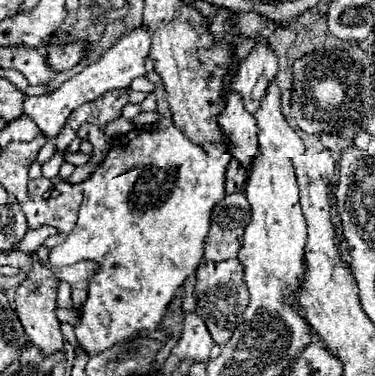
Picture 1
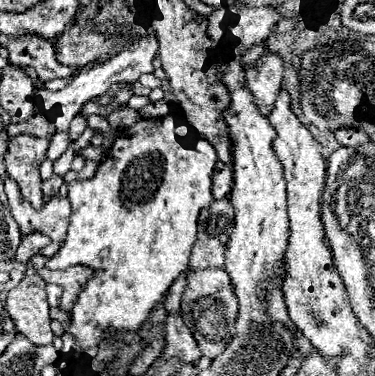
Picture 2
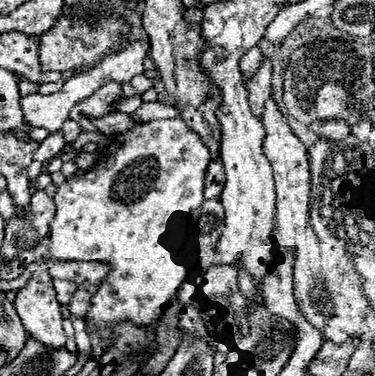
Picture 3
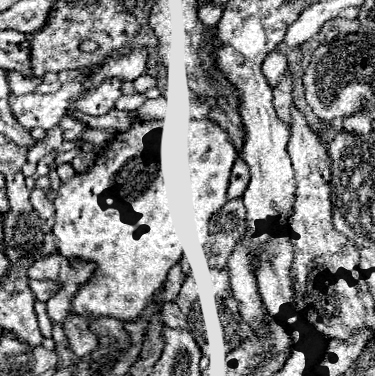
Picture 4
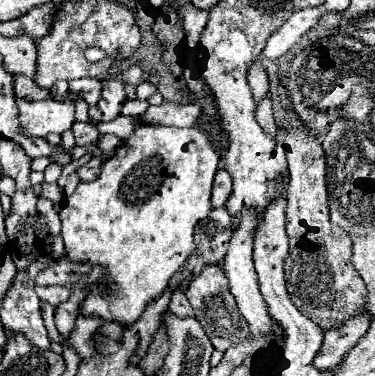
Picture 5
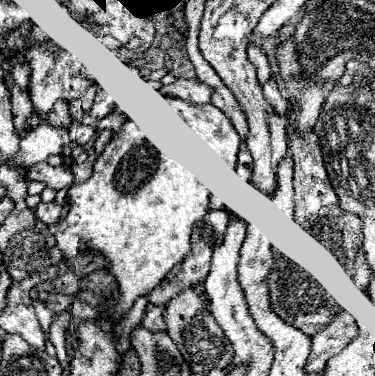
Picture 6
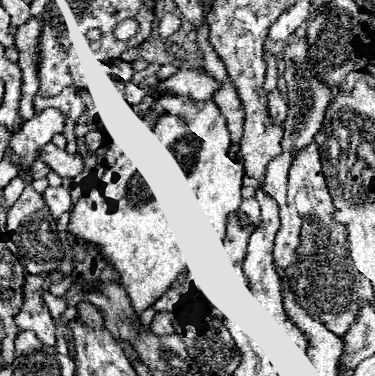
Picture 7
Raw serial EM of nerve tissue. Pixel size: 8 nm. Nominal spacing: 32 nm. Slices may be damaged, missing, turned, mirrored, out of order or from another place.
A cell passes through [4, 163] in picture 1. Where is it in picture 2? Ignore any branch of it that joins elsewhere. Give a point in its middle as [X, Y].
[23, 163]

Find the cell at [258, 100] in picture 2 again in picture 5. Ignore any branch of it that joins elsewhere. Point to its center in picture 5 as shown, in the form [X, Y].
[264, 111]

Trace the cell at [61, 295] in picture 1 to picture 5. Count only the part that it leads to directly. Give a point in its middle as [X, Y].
[54, 297]

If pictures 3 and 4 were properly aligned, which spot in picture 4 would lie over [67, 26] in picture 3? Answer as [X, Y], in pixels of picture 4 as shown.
[65, 26]

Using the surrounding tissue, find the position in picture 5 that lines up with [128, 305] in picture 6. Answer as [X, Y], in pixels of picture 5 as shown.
[139, 307]

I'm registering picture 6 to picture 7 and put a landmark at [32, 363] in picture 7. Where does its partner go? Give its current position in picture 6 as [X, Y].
[19, 363]

